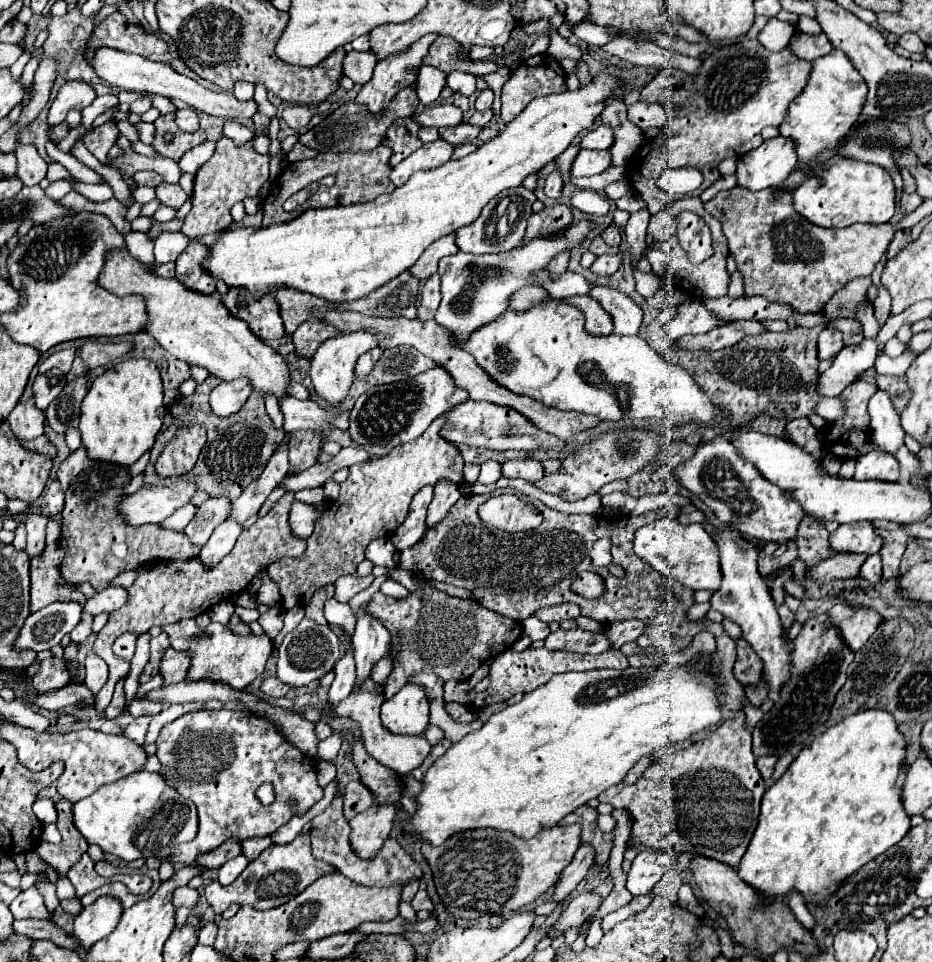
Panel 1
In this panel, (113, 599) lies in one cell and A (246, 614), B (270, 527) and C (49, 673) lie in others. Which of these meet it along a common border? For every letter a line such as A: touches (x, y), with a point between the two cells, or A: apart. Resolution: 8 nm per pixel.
A: apart
B: touches (124, 602)
C: apart

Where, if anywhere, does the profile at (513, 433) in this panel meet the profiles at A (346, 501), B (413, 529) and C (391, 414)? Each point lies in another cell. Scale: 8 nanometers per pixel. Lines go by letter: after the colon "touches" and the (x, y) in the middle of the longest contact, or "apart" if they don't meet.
A: touches (443, 437)
B: apart
C: touches (454, 405)

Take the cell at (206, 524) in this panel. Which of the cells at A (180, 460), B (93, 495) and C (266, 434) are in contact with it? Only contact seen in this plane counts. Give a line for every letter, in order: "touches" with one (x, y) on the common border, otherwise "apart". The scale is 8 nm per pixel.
A: apart
B: touches (190, 540)
C: touches (223, 496)

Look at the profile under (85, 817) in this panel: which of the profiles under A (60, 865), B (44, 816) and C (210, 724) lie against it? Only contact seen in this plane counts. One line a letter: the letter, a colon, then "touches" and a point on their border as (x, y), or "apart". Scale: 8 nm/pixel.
A: touches (76, 828)
B: apart
C: touches (185, 798)

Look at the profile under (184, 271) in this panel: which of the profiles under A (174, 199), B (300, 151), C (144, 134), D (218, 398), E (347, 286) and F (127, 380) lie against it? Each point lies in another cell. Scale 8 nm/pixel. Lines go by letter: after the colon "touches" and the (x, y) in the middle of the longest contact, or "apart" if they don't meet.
A: apart
B: apart
C: apart
D: apart
E: touches (202, 268)
F: apart

